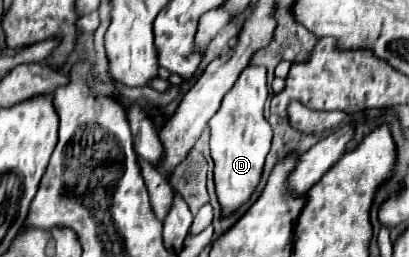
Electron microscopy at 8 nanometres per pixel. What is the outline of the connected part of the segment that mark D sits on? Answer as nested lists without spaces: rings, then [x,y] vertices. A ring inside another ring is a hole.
[[[248,66],[242,70],[232,90],[226,92],[220,110],[210,118],[210,150],[214,160],[214,184],[220,204],[220,218],[228,218],[242,204],[246,204],[262,178],[264,160],[272,140],[272,128],[264,118],[266,96],[266,68]]]

